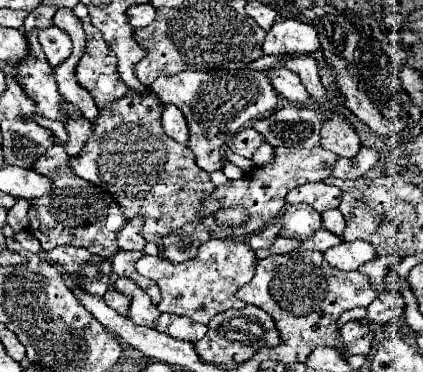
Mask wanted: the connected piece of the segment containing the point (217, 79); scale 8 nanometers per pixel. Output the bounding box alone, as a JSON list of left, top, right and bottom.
[150,69,278,173]

